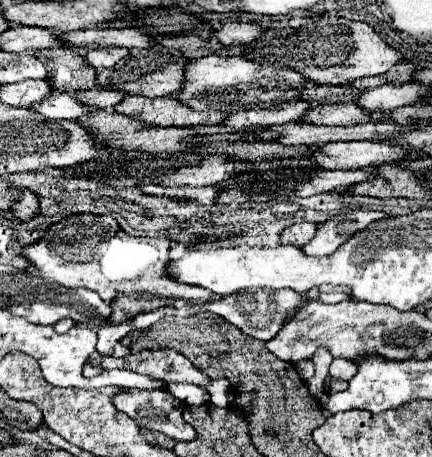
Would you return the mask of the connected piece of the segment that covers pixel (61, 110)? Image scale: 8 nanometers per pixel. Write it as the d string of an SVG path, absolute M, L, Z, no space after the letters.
M54 92L40 102L34 102L32 108L42 116L46 116L48 120L76 120L84 112L92 110L84 108L82 104L76 104L76 100L72 100L70 94L60 94L60 92Z

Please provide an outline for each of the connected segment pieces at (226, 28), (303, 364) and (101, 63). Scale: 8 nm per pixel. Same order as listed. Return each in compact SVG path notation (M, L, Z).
M232 22L232 24L224 24L220 30L216 30L214 38L224 46L234 46L234 44L252 42L256 36L260 36L260 32L264 32L264 28L258 24Z
M310 359L301 360L300 363L294 364L294 366L303 381L307 381L314 375L315 368Z
M102 48L102 50L90 50L84 56L84 60L92 68L100 70L100 68L112 68L112 64L116 64L124 56L128 56L126 48Z

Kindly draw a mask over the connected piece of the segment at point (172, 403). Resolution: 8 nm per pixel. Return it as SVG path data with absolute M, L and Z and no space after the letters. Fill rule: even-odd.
M120 390L112 398L114 406L132 416L138 426L164 432L174 440L194 440L196 432L182 418L182 402L176 400L168 390Z

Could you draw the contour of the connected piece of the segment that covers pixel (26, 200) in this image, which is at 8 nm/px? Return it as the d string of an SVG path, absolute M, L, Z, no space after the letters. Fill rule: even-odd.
M24 190L24 196L12 206L12 214L14 214L16 218L24 220L24 222L30 220L30 218L34 218L36 214L40 214L38 196L32 194L32 192L28 192L28 190Z

